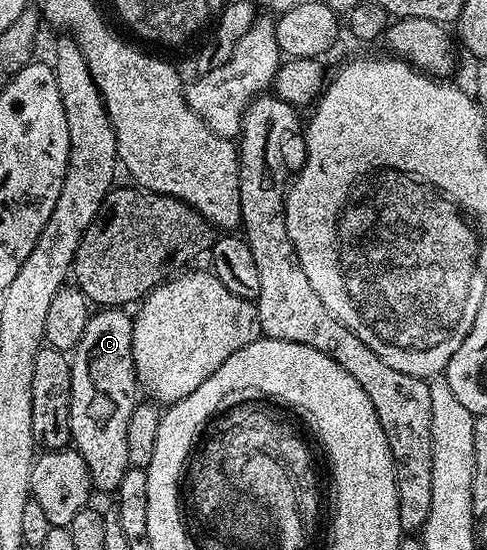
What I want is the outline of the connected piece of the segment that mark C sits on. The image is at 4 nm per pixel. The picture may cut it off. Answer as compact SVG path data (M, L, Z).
M99 307L97 311L91 315L90 320L84 326L84 334L80 334L80 342L74 347L70 356L70 373L72 374L72 390L70 391L70 434L72 437L73 447L77 448L79 454L84 458L84 462L90 471L90 483L95 489L98 488L102 492L113 493L120 486L120 478L124 478L124 474L130 468L130 459L128 458L128 418L132 418L132 410L136 403L134 395L140 392L138 375L134 369L134 355L132 354L132 330L134 322L131 313L123 310L121 307L107 308Z

